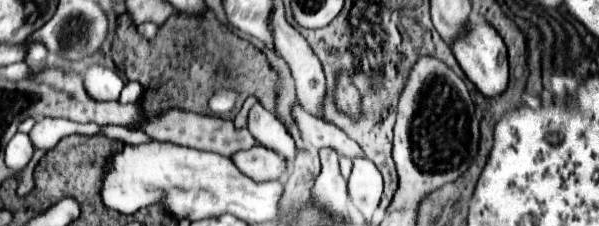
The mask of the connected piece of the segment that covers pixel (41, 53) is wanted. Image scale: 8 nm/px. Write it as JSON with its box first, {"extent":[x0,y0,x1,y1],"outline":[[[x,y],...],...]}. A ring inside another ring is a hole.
{"extent":[24,42,48,66],"outline":[[[32,42],[26,50],[26,58],[24,62],[28,66],[42,66],[48,62],[48,48],[44,48],[42,42]]]}

